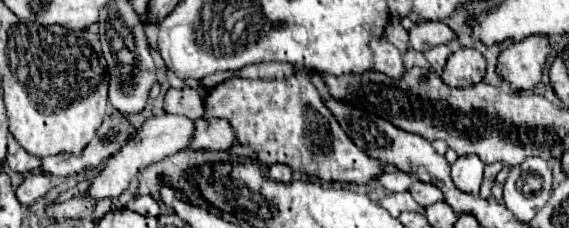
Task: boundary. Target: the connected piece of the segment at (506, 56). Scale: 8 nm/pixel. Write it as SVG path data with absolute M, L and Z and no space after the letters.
M525 37L525 41L517 41L501 51L497 73L505 81L509 81L513 89L533 89L541 81L541 73L549 53L551 53L549 37Z

